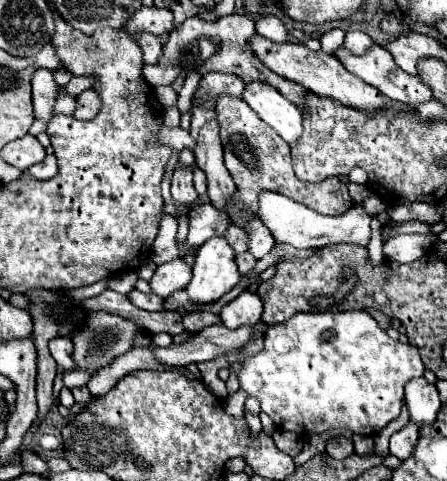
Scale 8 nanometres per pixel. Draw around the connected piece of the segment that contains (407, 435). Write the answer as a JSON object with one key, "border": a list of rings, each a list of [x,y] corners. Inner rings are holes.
{"border":[[[407,422],[399,432],[389,438],[389,454],[405,460],[413,454],[413,448],[419,438],[419,426],[415,422]]]}

